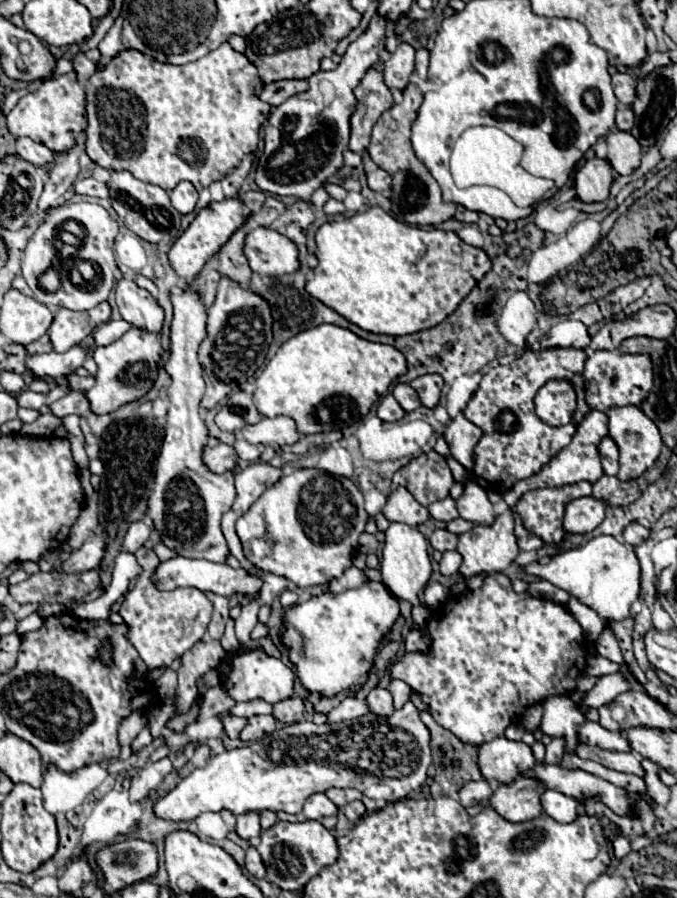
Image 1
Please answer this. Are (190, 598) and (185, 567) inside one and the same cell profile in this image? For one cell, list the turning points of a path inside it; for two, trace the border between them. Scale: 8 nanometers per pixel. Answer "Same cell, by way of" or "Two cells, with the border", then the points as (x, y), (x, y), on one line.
Two cells, with the border (160, 562), (160, 566), (156, 567), (156, 572), (152, 575), (152, 581), (155, 581), (159, 590), (173, 591), (178, 587), (191, 587), (206, 593)

